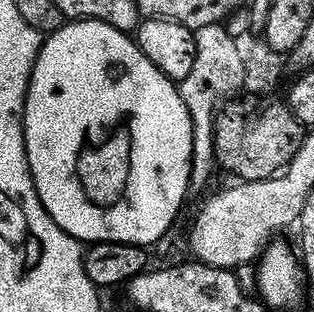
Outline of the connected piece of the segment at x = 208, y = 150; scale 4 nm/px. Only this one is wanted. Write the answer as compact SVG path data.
M206 24L194 30L194 59L192 70L185 79L179 82L179 94L190 113L193 127L193 143L191 144L191 175L192 177L213 177L216 170L214 146L214 121L217 116L217 105L231 93L243 89L243 64L238 54L234 34L228 32L224 24Z

